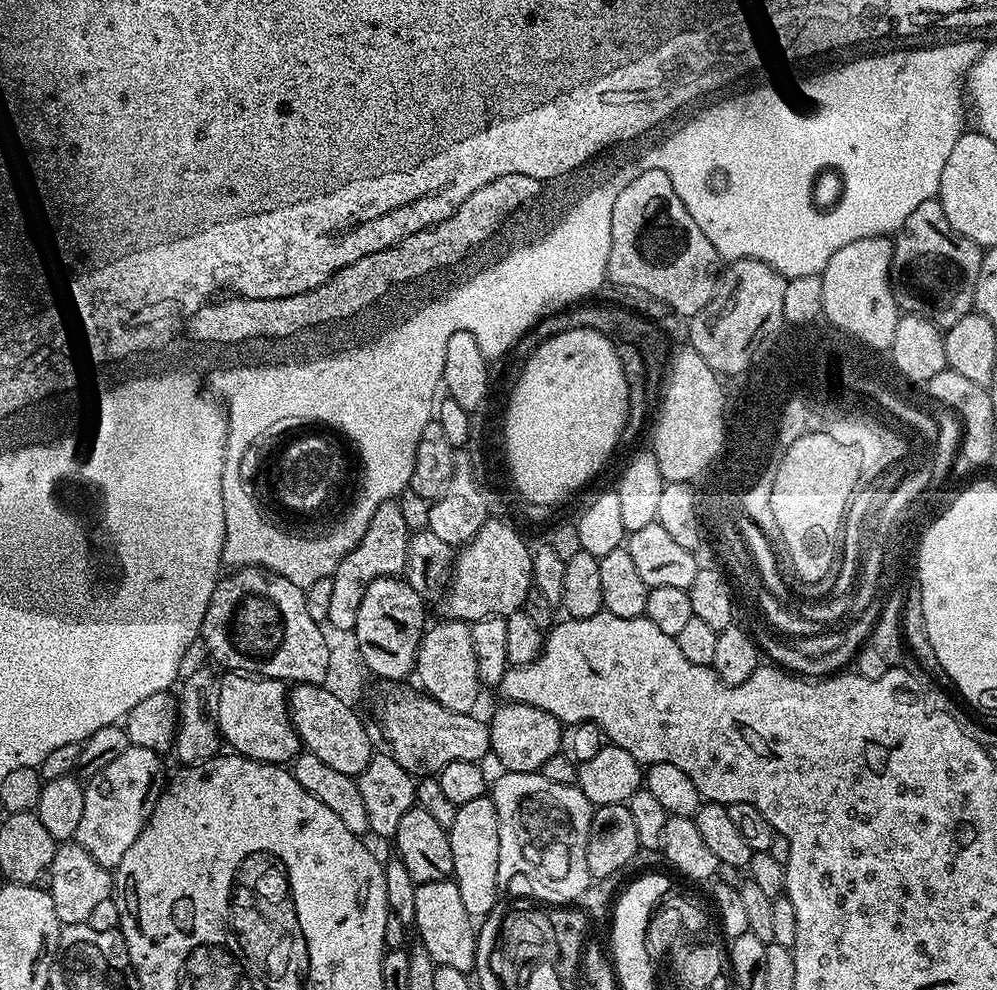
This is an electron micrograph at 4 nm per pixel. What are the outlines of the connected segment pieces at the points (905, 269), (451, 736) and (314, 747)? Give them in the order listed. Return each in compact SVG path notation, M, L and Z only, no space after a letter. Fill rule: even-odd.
M933 198L922 202L910 213L910 218L901 226L894 236L892 246L892 268L888 278L892 285L892 297L905 313L915 314L929 320L933 326L946 330L958 322L967 312L974 308L974 282L980 265L981 249L972 244L962 234L955 232L946 222L939 199Z
M392 682L387 685L385 692L381 694L380 701L376 704L376 720L380 723L380 732L384 735L384 740L388 745L386 745L387 751L394 757L398 762L398 766L402 766L408 772L411 772L413 777L423 778L433 774L438 774L445 768L450 762L455 760L461 760L462 762L470 762L475 760L477 762L483 761L483 756L486 757L490 752L490 734L488 733L488 725L482 719L475 720L475 715L469 714L467 712L455 712L454 710L446 710L446 706L442 706L438 702L434 702L431 698L427 696L423 691L417 690L415 687L407 688L407 683L404 682Z
M292 684L288 692L288 713L292 716L292 725L301 745L332 769L339 770L347 776L358 777L370 763L370 758L374 755L374 747L372 748L372 740L368 737L367 726L360 721L360 716L354 709L356 708L351 703L334 698L330 691L318 684Z

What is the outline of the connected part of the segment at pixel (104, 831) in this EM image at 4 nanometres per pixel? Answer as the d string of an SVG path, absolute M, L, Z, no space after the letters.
M129 744L114 762L110 762L98 774L94 774L84 784L84 801L82 802L82 819L74 843L82 846L94 862L103 868L115 870L126 858L126 850L134 846L138 834L152 817L152 808L166 784L164 764L161 753L146 750L146 746Z

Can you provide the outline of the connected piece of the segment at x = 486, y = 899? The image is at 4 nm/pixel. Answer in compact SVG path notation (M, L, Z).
M491 795L459 805L447 834L453 854L452 876L462 894L466 914L474 918L490 915L496 908L498 895L498 814Z

